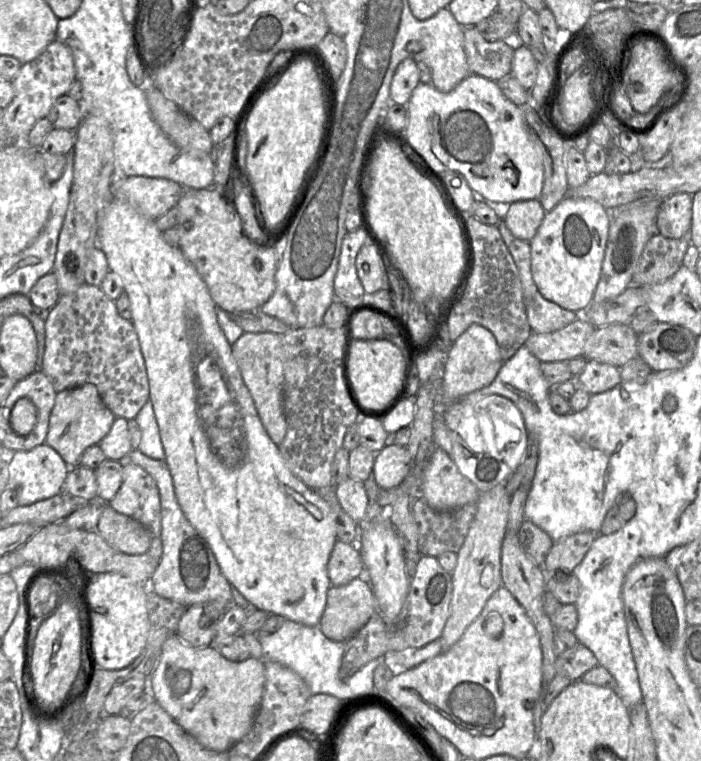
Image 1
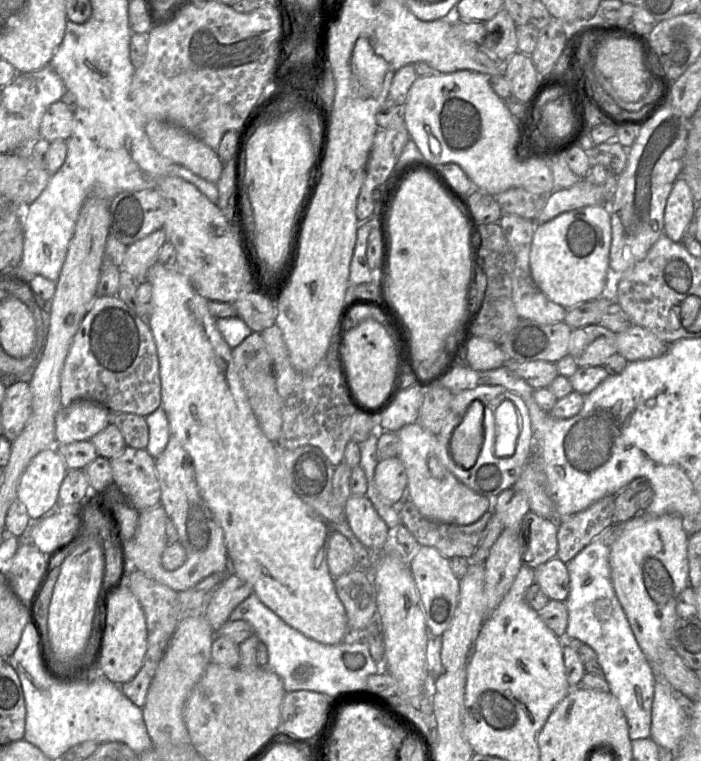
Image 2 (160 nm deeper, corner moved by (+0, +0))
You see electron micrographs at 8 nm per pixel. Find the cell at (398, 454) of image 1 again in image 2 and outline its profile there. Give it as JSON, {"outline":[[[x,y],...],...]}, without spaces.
{"outline":[[[390,457],[380,460],[374,471],[374,482],[376,488],[383,498],[389,504],[397,503],[402,496],[406,496],[407,474],[402,461],[397,457]]]}

